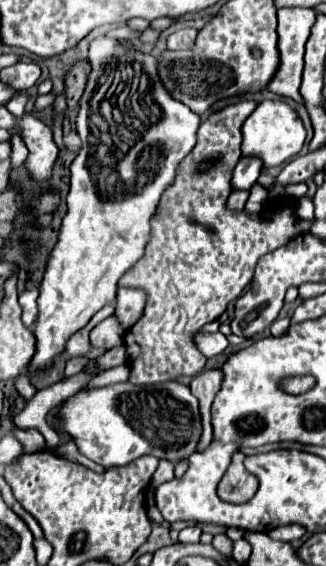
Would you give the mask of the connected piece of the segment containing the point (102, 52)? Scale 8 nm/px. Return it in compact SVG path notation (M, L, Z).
M95 39L91 41L91 47L89 47L89 63L91 63L91 73L89 73L89 81L87 81L87 89L81 97L81 111L77 115L77 133L81 137L81 151L79 155L75 157L75 161L71 163L71 191L67 195L67 215L63 219L63 225L61 225L61 233L59 233L59 241L55 245L55 249L51 251L51 257L49 257L49 263L47 263L47 269L45 269L45 277L41 281L41 295L37 299L37 307L39 307L39 313L37 313L37 319L33 323L33 335L37 339L37 351L29 363L29 371L37 373L37 371L49 371L53 367L53 359L65 351L65 343L67 339L79 331L83 325L87 325L87 321L105 305L113 303L115 301L115 295L117 295L117 281L143 257L143 247L145 243L149 241L149 219L151 215L157 211L157 203L159 203L159 197L163 193L163 189L167 185L171 185L173 177L175 177L175 169L177 169L177 163L193 149L195 145L195 135L197 135L197 129L199 129L199 117L183 103L175 101L169 97L169 93L163 89L161 81L159 81L159 75L155 71L155 57L151 55L143 55L139 51L129 51L125 47L121 47L115 39Z

